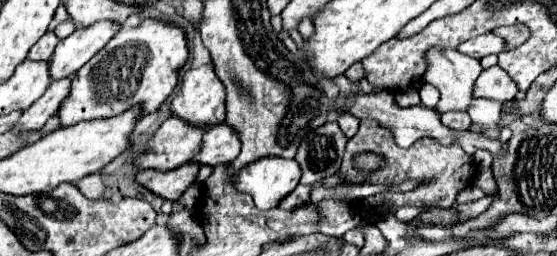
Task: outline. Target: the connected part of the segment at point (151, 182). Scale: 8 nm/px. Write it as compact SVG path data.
M184 163L172 171L144 169L144 171L136 173L136 181L164 199L178 201L182 197L182 193L190 185L194 185L198 169L200 167L196 167L196 163Z

